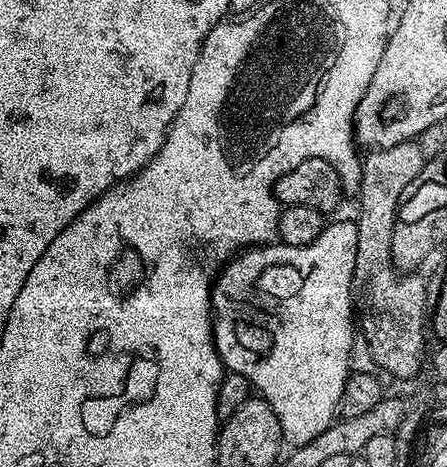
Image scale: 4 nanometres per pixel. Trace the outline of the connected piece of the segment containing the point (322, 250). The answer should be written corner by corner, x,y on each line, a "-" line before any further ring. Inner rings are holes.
353,219
338,220
327,223
326,228
320,234
320,238
316,238
316,242
312,242
308,246
288,246
281,242
271,242
265,246
255,246
242,251
233,257
225,265
226,268
222,273
217,273
216,279
212,284
210,294
210,307
212,309
212,327
214,329
214,345
218,351
218,357
222,360
223,369
226,372
235,372
236,374
244,374
244,378
248,378
251,389
261,399
268,402
268,406
272,406
272,410
276,414
276,418
282,427
282,438
287,445
297,446
299,444
307,444
312,442
312,438
316,438
316,434
324,434
324,430
328,430
328,426
333,424
339,415
340,409
338,403
344,394
344,382
346,377
352,371
350,365
350,351
354,348
354,336
356,340
356,320
352,315
352,293
354,290
354,267
356,266
356,223

